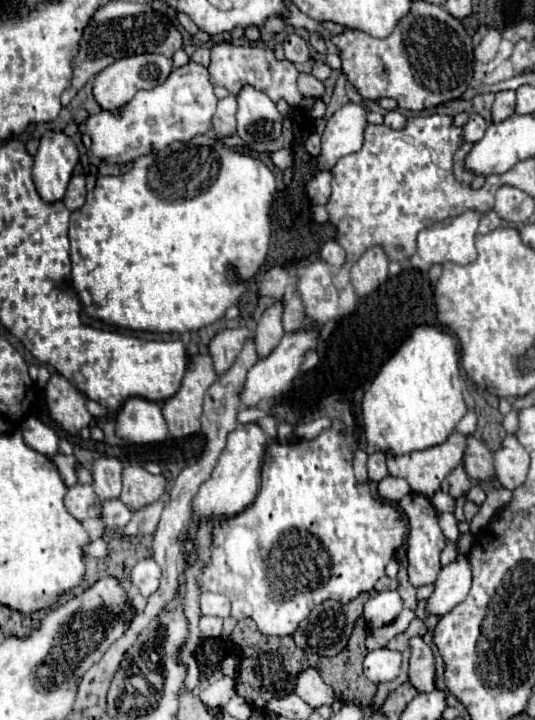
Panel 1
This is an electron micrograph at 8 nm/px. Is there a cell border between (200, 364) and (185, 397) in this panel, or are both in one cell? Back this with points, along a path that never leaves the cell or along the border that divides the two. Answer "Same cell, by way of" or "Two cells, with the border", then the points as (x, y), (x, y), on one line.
Same cell, by way of (194, 384), (188, 397)

